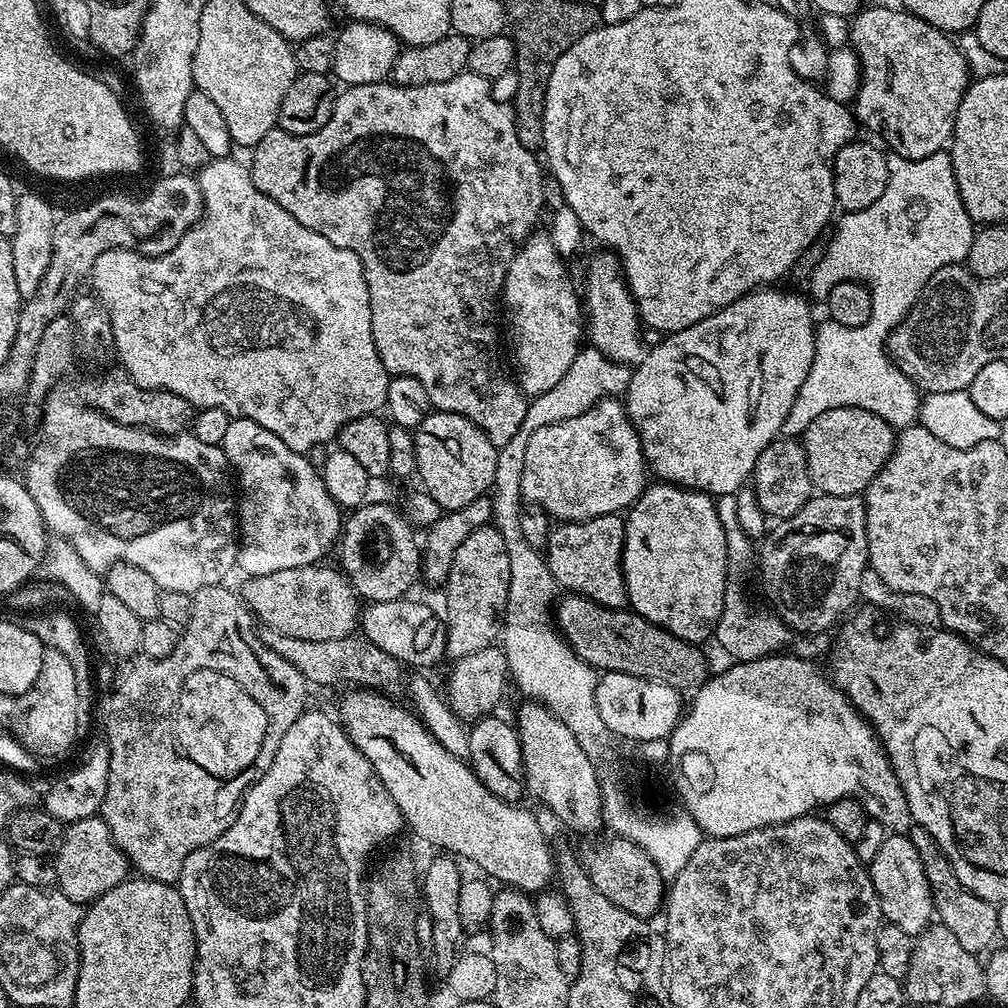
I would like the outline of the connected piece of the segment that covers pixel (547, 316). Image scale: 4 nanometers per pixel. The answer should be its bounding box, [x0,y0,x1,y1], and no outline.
[502,231,582,398]

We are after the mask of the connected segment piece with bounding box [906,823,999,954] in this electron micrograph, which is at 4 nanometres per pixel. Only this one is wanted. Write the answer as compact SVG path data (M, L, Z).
M913 823L906 835L910 842L914 842L914 850L918 850L918 858L922 858L922 870L926 872L926 882L930 886L932 911L935 919L944 924L946 930L950 930L950 934L954 934L954 938L958 938L962 950L977 954L987 953L998 940L997 905L978 898L978 894L966 890L966 886L962 886L962 882L958 882L958 874L954 874L950 862L942 854L942 850L936 845L934 838L930 838L930 834L921 824Z

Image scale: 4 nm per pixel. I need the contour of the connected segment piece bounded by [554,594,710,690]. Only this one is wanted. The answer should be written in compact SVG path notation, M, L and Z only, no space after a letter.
M564 594L557 599L554 605L554 619L556 627L560 629L561 636L590 667L601 673L621 672L622 674L634 674L638 678L657 680L663 684L669 684L681 690L695 690L708 679L710 669L704 661L704 648L699 644L691 644L666 630L662 630L654 622L642 618L638 613L624 608L603 608L598 602L594 602L585 596Z

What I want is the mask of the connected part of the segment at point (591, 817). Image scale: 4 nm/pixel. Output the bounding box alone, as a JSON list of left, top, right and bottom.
[514,699,605,834]

